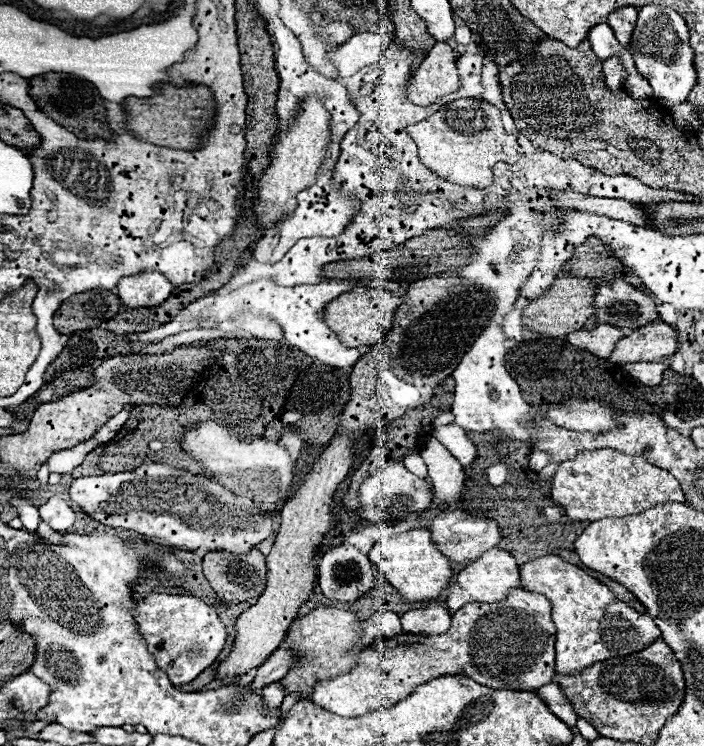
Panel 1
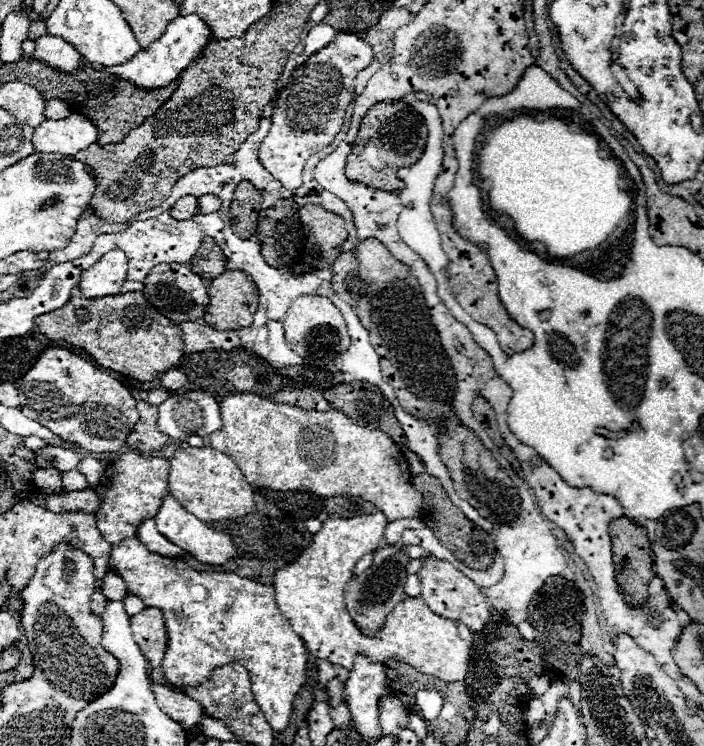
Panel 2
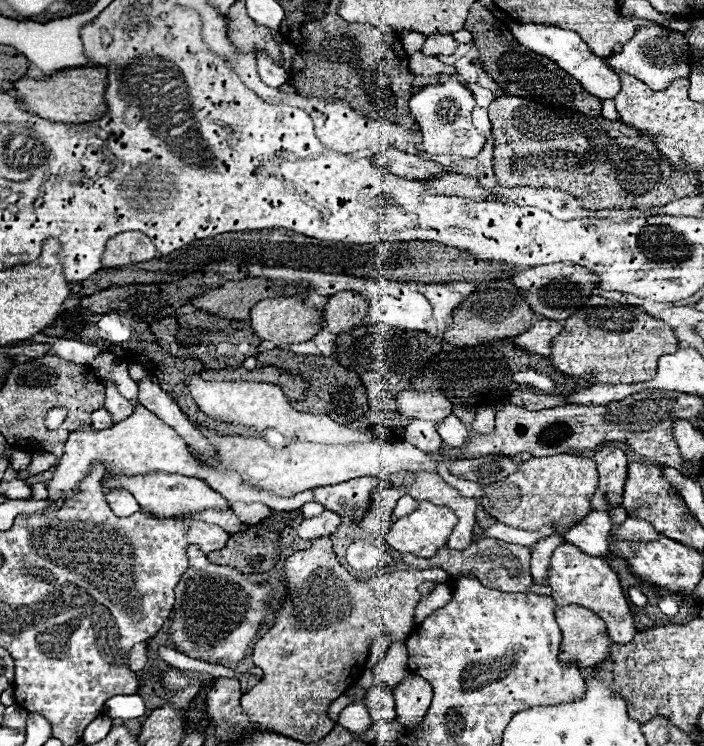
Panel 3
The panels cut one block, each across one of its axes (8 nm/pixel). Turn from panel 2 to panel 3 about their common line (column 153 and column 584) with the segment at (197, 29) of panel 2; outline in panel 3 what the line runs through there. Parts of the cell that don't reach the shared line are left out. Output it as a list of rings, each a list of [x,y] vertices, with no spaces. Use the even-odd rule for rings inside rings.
[[[508,22],[508,28],[510,28],[512,36],[516,38],[516,42],[526,46],[530,52],[542,54],[542,56],[550,58],[552,62],[556,62],[562,70],[566,70],[570,76],[574,76],[586,92],[590,92],[602,100],[614,98],[614,94],[618,94],[618,90],[620,90],[618,74],[614,70],[610,70],[606,64],[602,64],[602,58],[594,56],[592,50],[586,46],[586,42],[582,42],[582,38],[576,32],[562,30],[558,26],[518,24],[518,22]]]

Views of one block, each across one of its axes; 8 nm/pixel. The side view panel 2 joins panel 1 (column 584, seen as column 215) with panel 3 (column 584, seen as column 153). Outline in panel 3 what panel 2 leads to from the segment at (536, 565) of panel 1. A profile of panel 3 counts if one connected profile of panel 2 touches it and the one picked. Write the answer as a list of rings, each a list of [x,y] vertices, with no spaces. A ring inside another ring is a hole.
[[[564,542],[552,554],[546,586],[554,590],[552,598],[562,598],[568,604],[578,604],[598,614],[606,622],[612,642],[628,644],[634,638],[636,628],[632,622],[630,606],[622,592],[622,586],[618,586],[616,572],[608,566],[608,556],[588,556],[582,550],[578,550],[578,546]]]

